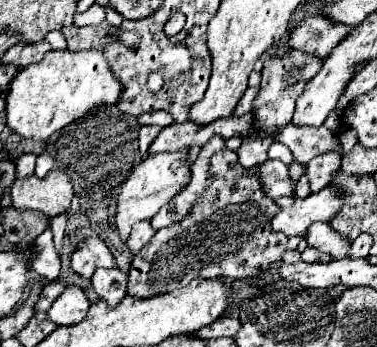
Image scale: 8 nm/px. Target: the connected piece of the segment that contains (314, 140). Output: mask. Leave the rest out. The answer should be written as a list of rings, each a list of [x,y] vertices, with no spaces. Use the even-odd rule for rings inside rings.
[[[293,123],[283,125],[277,133],[273,133],[273,139],[277,143],[283,143],[291,149],[293,157],[301,163],[307,165],[313,157],[339,149],[339,139],[329,131],[327,127],[295,127]]]

